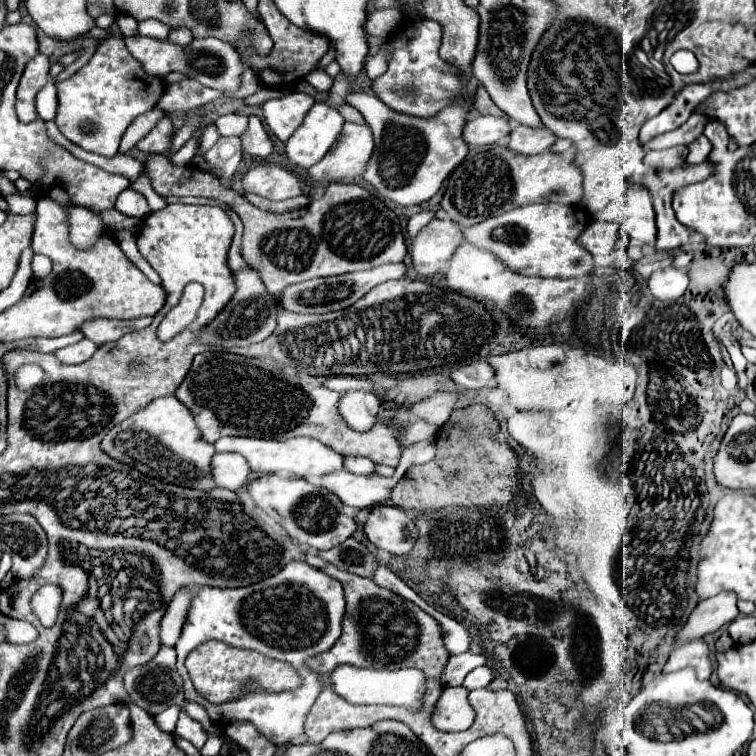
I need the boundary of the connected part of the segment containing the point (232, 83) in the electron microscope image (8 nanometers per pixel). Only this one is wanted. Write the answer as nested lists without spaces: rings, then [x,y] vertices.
[[[125,36],[123,38],[127,44],[127,50],[143,64],[143,68],[153,74],[153,76],[167,76],[169,72],[181,72],[187,74],[189,78],[195,78],[207,88],[215,90],[237,90],[239,88],[239,78],[243,72],[239,54],[233,50],[229,42],[217,40],[217,38],[195,38],[191,44],[181,46],[169,40],[159,40],[159,38],[149,38],[149,36]]]

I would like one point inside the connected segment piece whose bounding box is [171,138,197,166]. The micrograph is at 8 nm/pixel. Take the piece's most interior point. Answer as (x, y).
(183, 157)

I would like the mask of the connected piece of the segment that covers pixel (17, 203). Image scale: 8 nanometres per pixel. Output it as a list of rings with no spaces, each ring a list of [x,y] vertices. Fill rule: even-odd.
[[[9,196],[7,198],[7,204],[9,204],[9,212],[11,214],[35,214],[37,210],[37,204],[33,198],[13,198]]]

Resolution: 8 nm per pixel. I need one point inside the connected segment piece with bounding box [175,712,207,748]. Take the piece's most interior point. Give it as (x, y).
(186, 728)

